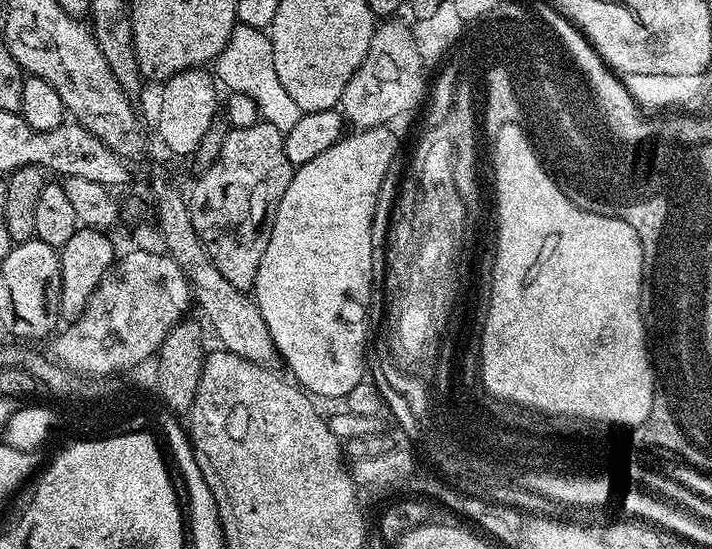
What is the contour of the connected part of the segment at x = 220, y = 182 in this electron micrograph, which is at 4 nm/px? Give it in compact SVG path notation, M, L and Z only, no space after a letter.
M257 122L245 129L228 130L216 161L193 186L192 196L187 197L190 222L218 274L230 286L247 293L255 289L258 266L272 233L272 219L293 171L284 150L284 133L276 126Z

